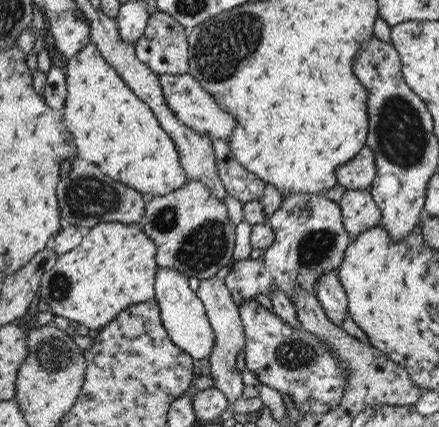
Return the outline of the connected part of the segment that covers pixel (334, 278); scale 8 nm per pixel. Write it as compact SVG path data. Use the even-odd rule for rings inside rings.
M337 269L323 272L323 276L315 282L316 300L323 312L336 327L339 327L347 316L347 298L339 284Z

